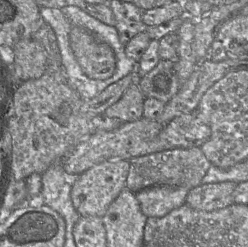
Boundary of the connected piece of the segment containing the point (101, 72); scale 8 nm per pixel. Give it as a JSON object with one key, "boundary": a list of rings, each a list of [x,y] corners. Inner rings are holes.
{"boundary":[[[72,26],[69,42],[78,64],[88,78],[106,80],[114,74],[116,58],[108,44],[78,26]]]}

